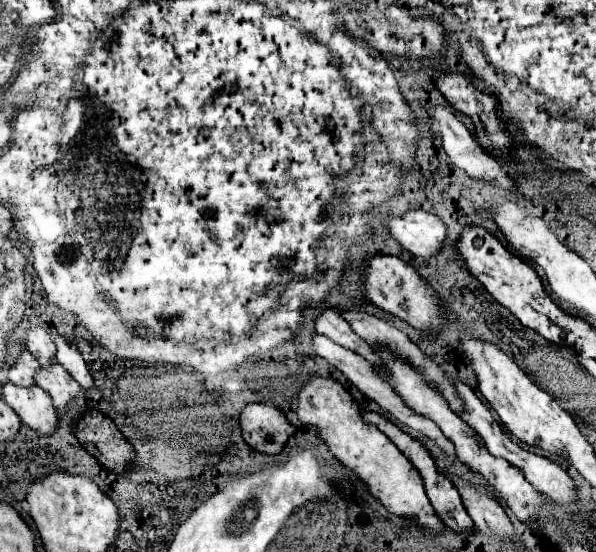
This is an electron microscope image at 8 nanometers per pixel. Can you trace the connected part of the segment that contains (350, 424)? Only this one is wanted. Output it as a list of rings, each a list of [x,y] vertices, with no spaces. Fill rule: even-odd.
[[[312,375],[298,393],[296,413],[304,425],[314,425],[320,429],[322,439],[330,447],[330,453],[342,465],[352,469],[370,487],[372,495],[378,497],[392,513],[402,517],[416,517],[416,521],[430,531],[442,529],[442,523],[426,497],[422,479],[412,463],[396,449],[396,445],[392,445],[392,441],[388,441],[388,437],[384,437],[384,433],[364,425],[360,417],[360,405],[334,377]]]

